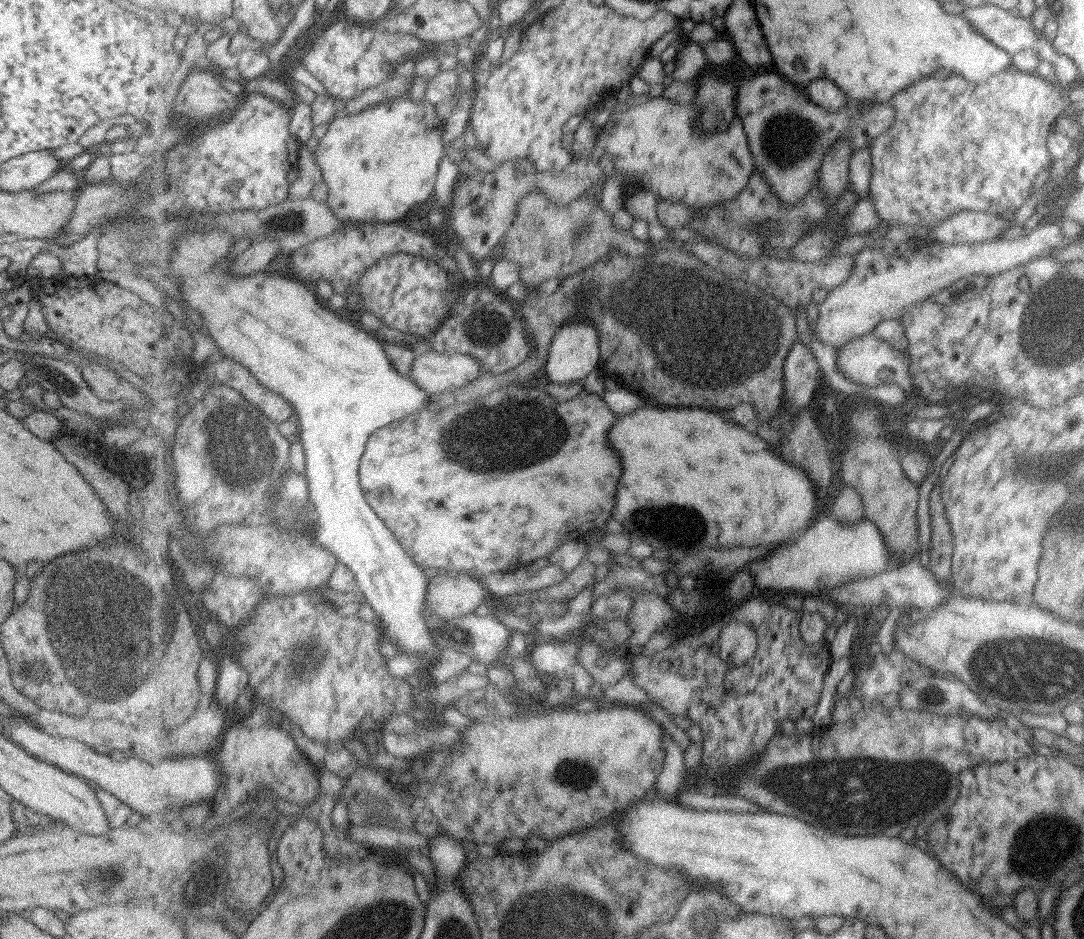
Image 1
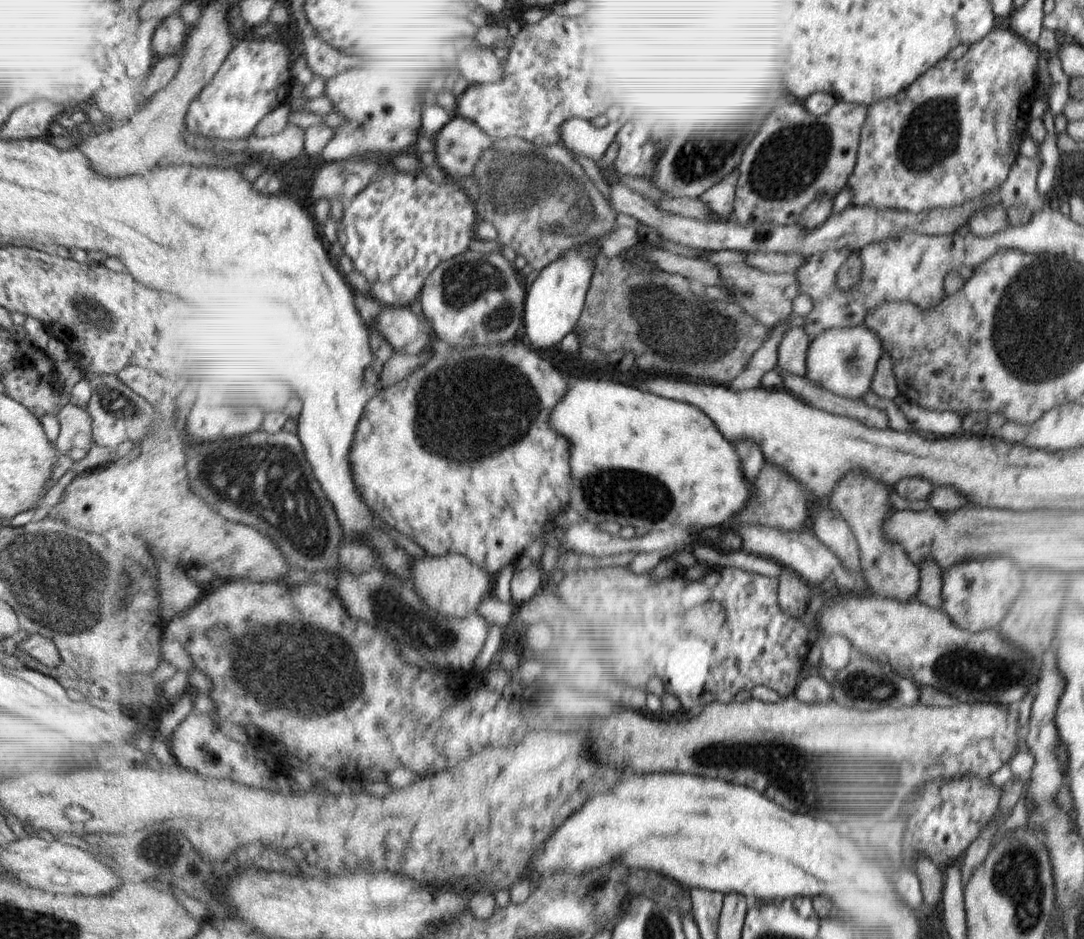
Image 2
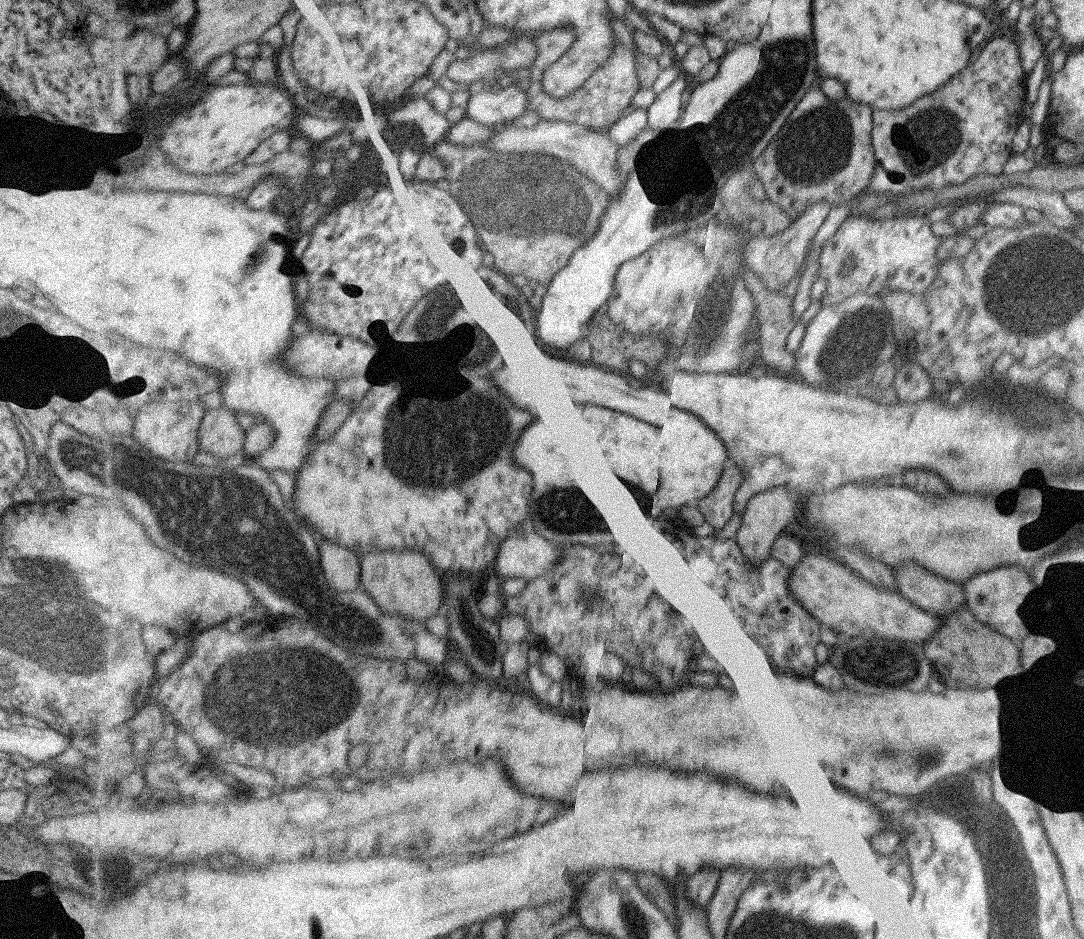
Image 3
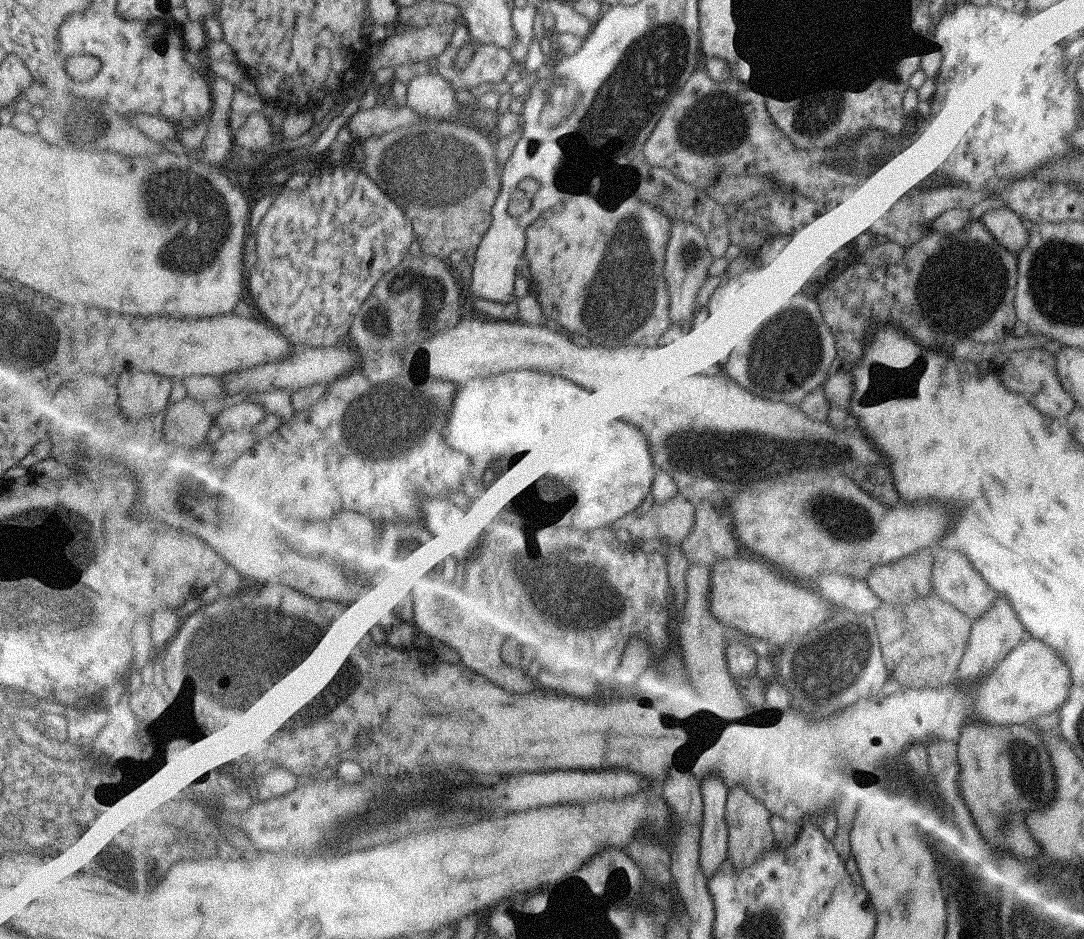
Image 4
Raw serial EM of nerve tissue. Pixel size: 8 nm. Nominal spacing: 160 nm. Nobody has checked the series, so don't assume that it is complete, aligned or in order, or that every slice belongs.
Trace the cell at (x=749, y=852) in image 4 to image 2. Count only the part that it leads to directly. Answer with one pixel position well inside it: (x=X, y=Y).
(x=731, y=936)

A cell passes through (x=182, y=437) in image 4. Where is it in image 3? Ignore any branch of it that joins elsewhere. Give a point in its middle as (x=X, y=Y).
(x=223, y=434)

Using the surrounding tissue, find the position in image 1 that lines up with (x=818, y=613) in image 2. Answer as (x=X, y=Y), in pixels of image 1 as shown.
(x=838, y=629)

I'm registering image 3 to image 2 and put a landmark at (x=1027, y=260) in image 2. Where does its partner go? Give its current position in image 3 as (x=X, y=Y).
(x=1022, y=236)

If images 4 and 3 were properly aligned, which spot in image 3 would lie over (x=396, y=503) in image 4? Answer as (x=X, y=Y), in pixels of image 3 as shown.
(x=436, y=527)

